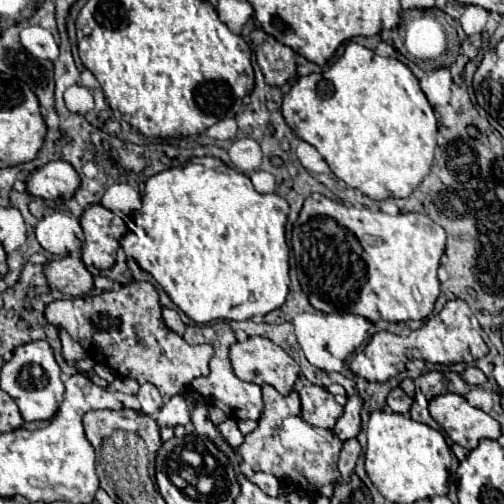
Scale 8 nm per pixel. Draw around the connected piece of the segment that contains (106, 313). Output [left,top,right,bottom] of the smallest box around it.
[45,281,213,397]

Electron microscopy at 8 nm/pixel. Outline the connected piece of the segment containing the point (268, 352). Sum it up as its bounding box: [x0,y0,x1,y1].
[229,337,299,395]

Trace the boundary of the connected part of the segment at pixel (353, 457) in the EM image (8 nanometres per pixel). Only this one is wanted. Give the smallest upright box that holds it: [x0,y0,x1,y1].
[339,439,361,481]

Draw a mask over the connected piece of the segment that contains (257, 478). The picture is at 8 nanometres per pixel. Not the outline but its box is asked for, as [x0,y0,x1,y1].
[251,473,279,497]

